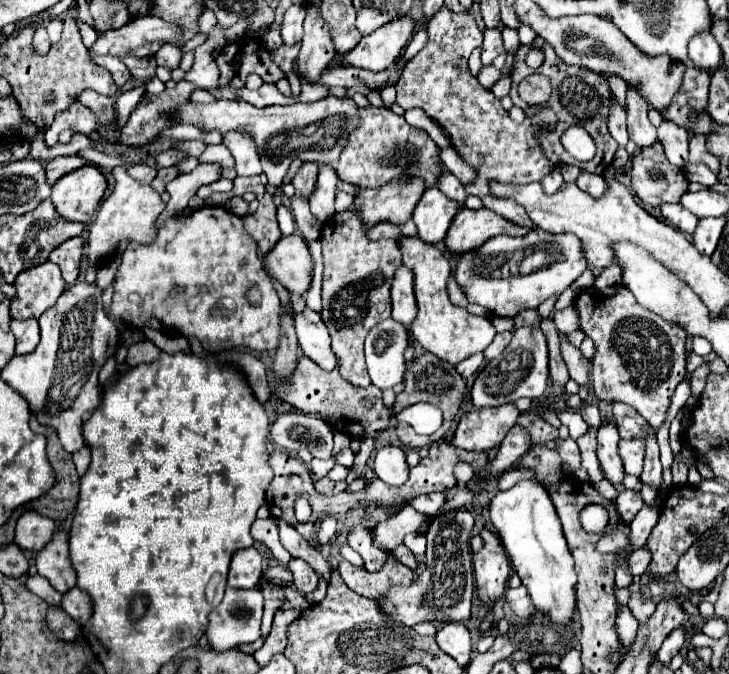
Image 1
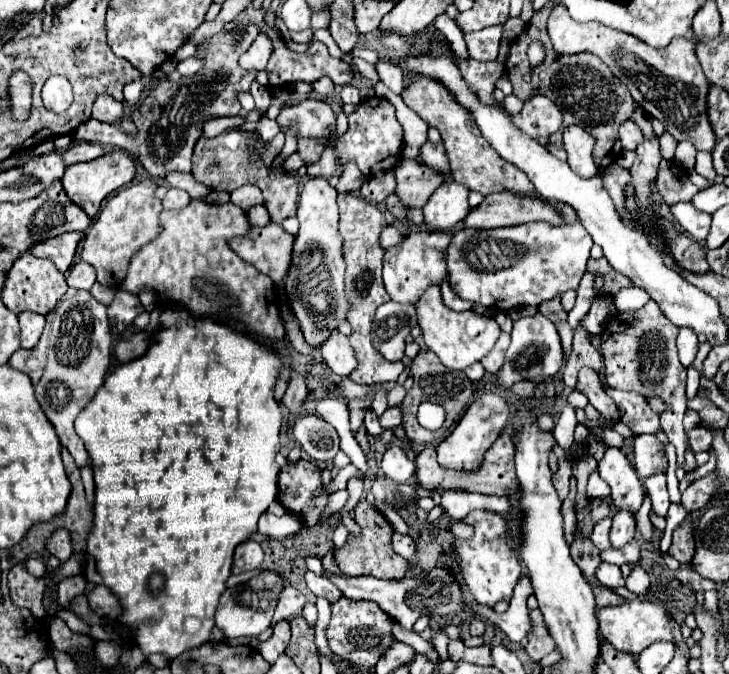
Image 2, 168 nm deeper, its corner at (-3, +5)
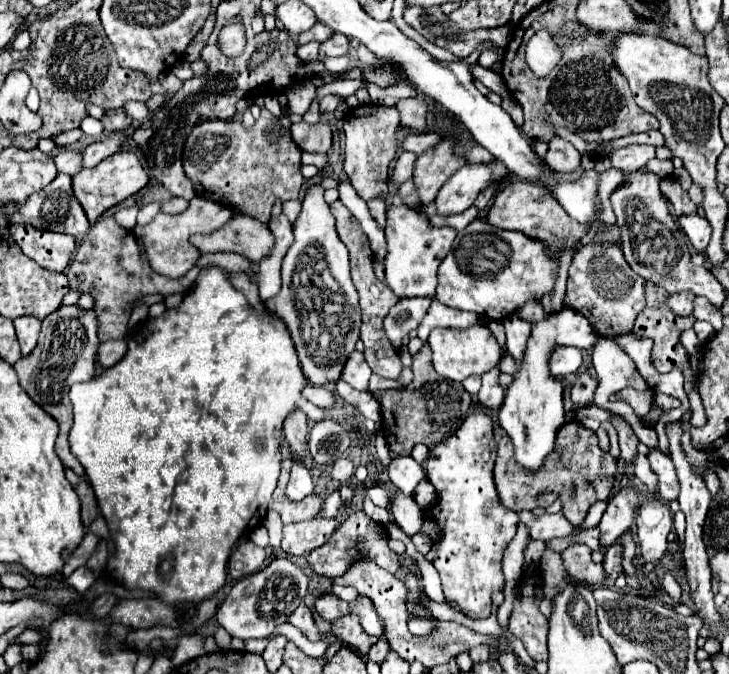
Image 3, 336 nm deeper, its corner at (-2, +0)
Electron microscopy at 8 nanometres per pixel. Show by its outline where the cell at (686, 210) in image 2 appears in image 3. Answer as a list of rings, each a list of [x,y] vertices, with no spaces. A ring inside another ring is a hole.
[[[691,214],[691,216],[681,216],[679,224],[681,224],[681,230],[687,234],[687,238],[691,240],[693,248],[697,252],[703,252],[709,244],[709,238],[711,238],[709,222],[697,214]]]

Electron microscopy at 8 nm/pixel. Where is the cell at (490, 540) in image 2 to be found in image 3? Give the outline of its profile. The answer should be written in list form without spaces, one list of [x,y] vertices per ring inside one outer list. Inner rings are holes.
[[[471,414],[461,424],[461,428],[441,444],[435,444],[427,458],[427,480],[433,484],[437,502],[429,510],[429,516],[437,522],[439,528],[439,544],[435,554],[435,568],[441,576],[443,594],[449,602],[455,602],[471,620],[481,620],[491,614],[491,594],[503,590],[503,572],[501,572],[501,558],[507,548],[507,544],[513,540],[517,532],[519,516],[503,506],[497,496],[493,482],[493,464],[495,464],[494,427],[492,418],[487,414]]]

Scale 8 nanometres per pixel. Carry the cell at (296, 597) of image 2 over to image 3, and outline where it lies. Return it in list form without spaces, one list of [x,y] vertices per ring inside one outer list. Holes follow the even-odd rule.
[[[301,604],[301,606],[289,616],[289,622],[291,622],[295,628],[299,628],[311,642],[319,642],[319,640],[321,640],[321,630],[317,628],[311,610],[309,610],[305,604]]]

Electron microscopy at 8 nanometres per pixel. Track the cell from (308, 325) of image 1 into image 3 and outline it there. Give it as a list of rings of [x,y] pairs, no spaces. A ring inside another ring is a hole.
[[[353,352],[343,368],[343,374],[341,374],[341,380],[345,380],[351,388],[359,390],[359,392],[367,392],[369,390],[369,378],[371,378],[371,368],[369,364],[365,362],[363,354],[361,352]]]

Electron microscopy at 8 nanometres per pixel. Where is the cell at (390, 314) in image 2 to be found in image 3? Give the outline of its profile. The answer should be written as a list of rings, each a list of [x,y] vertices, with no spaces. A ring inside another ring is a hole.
[[[403,298],[387,314],[383,328],[389,342],[399,348],[401,338],[415,330],[431,306],[431,298]]]

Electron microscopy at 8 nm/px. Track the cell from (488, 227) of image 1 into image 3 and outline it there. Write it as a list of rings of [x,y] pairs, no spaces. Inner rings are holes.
[[[513,180],[507,186],[501,188],[501,192],[497,192],[497,198],[487,214],[487,222],[503,228],[503,230],[517,230],[523,232],[525,236],[531,236],[535,240],[541,240],[549,254],[559,256],[563,252],[563,262],[559,262],[559,270],[557,270],[557,278],[555,278],[555,286],[551,290],[551,294],[545,294],[541,298],[541,304],[545,308],[545,312],[553,312],[563,308],[563,296],[565,296],[565,284],[567,284],[567,268],[571,264],[573,254],[577,252],[579,240],[587,234],[587,226],[583,226],[581,222],[575,222],[565,210],[563,206],[559,206],[555,202],[555,198],[551,198],[551,190],[547,190],[545,186],[539,184],[531,184],[531,182],[523,182],[523,180]]]

